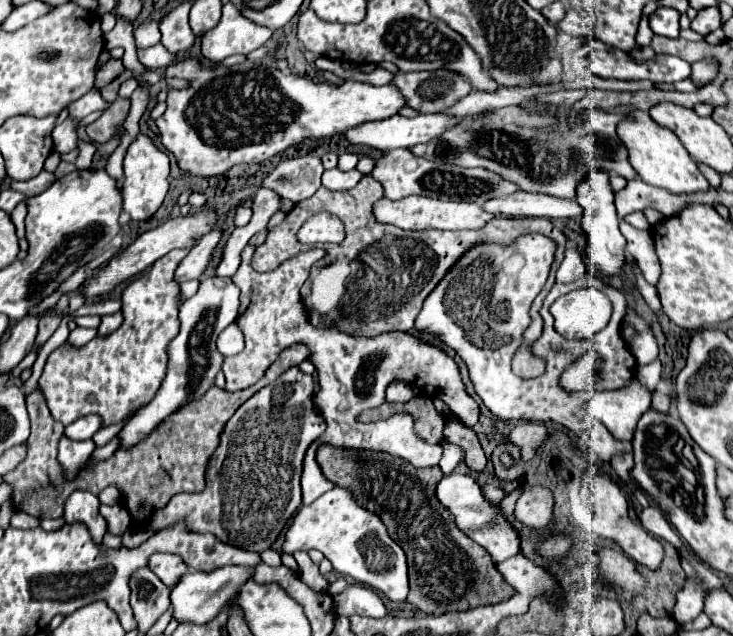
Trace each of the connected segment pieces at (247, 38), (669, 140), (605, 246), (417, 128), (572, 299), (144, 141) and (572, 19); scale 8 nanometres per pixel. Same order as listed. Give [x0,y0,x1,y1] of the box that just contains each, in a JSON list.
[[202,3,272,61],[618,109,708,193],[578,171,626,275],[344,115,460,153],[550,288,612,339],[124,133,170,221],[556,9,594,37]]

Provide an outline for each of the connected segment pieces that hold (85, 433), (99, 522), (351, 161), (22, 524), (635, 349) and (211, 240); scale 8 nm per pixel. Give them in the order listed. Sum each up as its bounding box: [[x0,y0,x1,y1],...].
[[64,415,100,439],[64,489,106,545],[338,153,358,171],[10,511,40,529],[624,308,659,365],[176,229,224,283]]

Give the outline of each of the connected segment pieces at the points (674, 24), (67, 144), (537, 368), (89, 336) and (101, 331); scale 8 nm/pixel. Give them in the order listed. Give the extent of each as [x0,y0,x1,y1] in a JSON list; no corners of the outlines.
[[650,7,680,39],[52,119,78,155],[512,347,544,377],[68,327,96,347],[98,311,124,337]]

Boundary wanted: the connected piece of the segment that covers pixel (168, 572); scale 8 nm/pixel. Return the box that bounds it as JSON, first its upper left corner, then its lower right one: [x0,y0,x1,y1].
[148,553,188,587]

